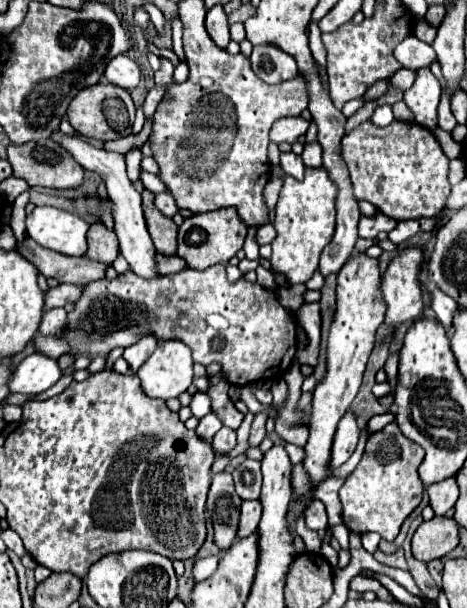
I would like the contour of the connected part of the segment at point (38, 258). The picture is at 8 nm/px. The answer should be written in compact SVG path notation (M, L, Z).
M25 238L21 244L17 244L17 252L29 262L33 262L45 278L57 278L59 282L67 284L85 286L89 282L105 278L107 270L107 264L99 264L87 256L73 258L47 250L37 242L33 242L31 238Z

